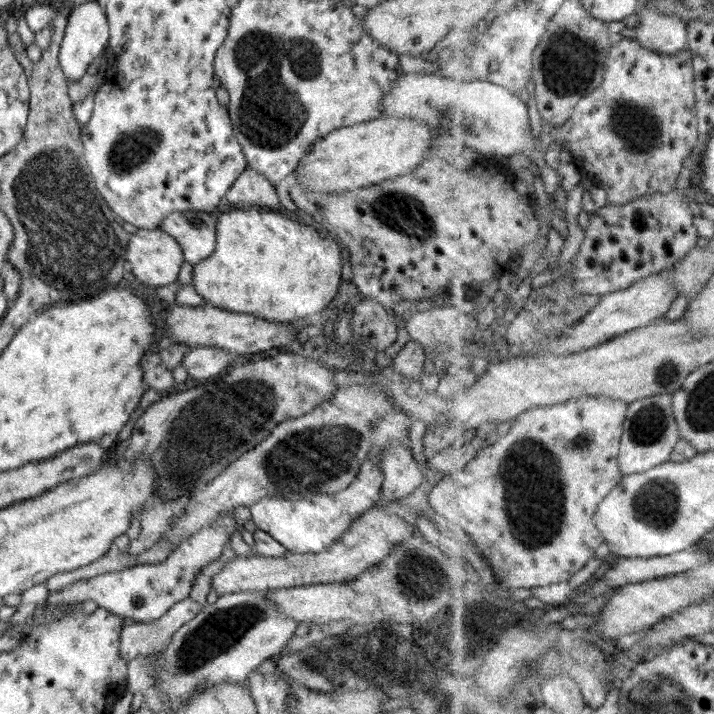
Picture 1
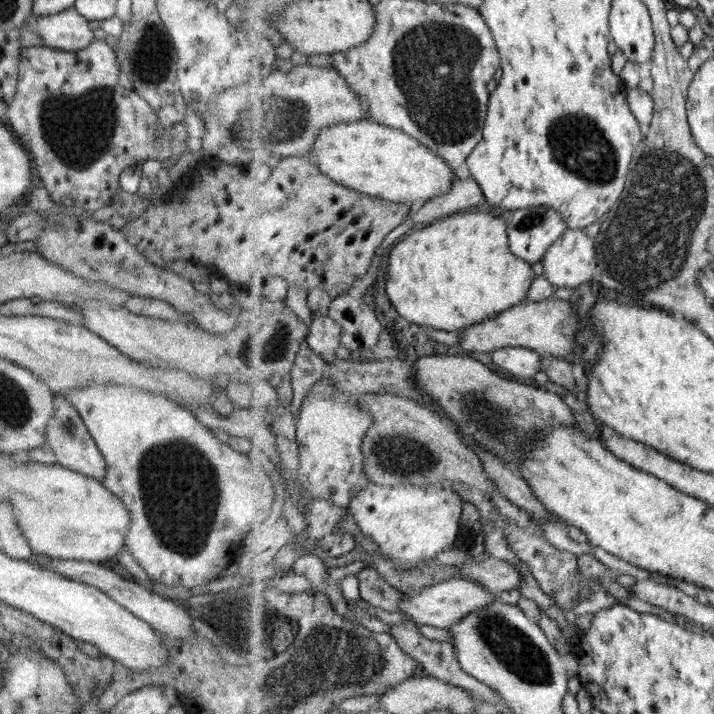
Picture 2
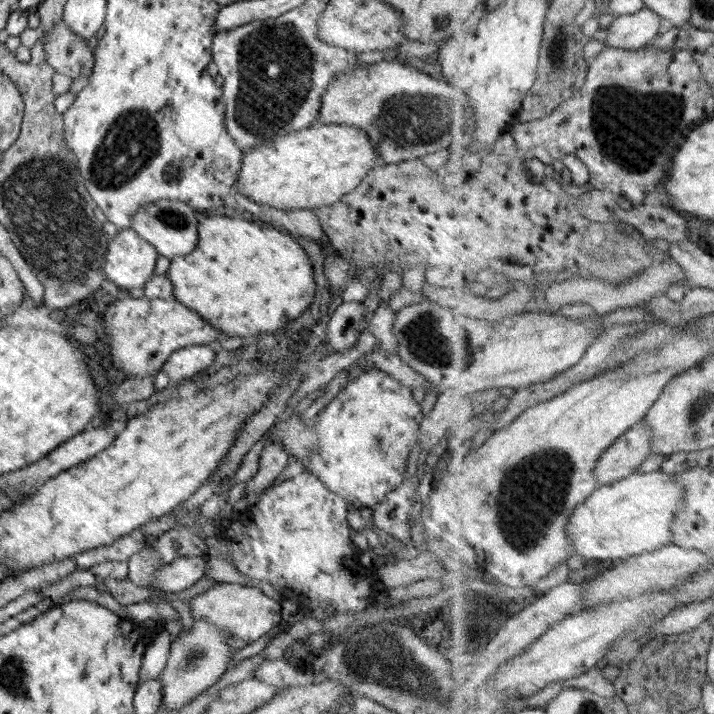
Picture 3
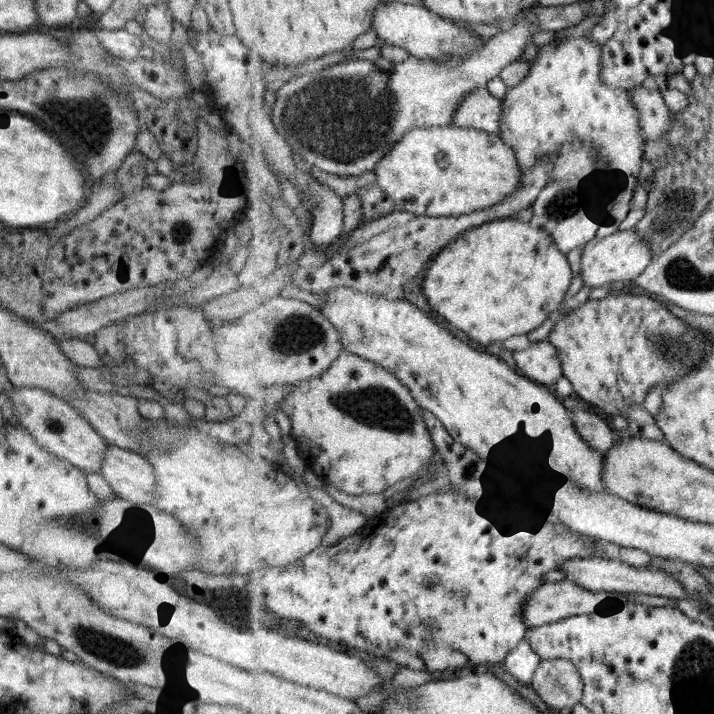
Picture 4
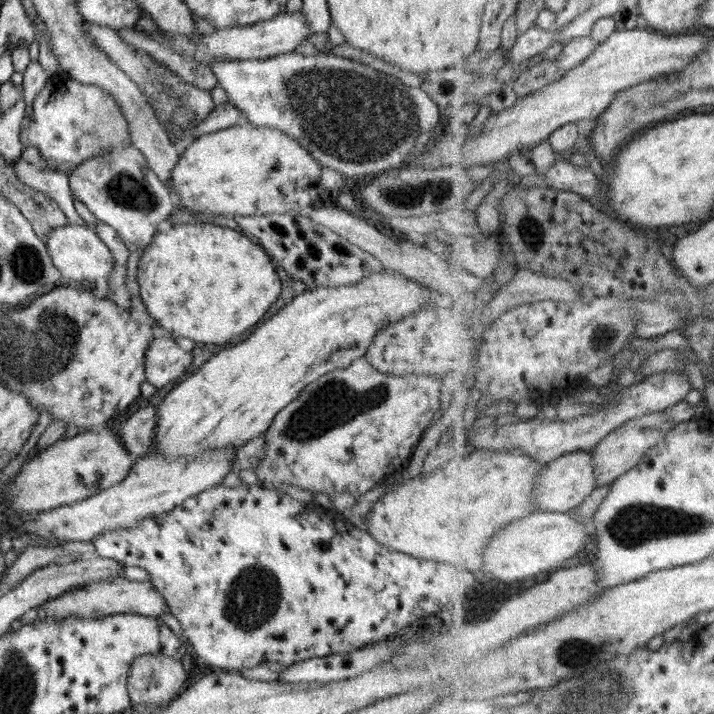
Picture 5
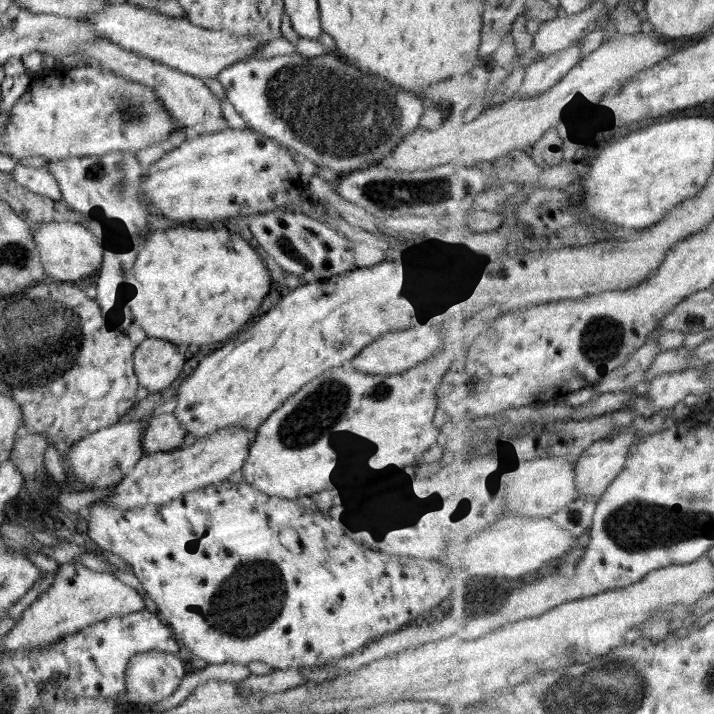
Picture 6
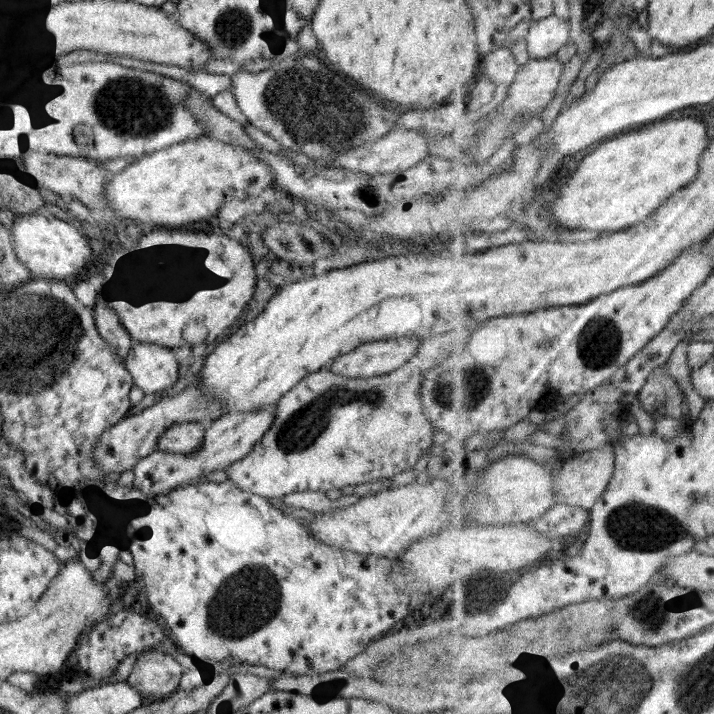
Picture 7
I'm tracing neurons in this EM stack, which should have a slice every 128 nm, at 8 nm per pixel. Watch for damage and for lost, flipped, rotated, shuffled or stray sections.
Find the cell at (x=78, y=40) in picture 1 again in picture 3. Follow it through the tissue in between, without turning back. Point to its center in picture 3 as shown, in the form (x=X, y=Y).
(x=85, y=9)

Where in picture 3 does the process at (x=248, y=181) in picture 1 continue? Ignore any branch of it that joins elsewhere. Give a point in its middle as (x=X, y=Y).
(x=306, y=223)

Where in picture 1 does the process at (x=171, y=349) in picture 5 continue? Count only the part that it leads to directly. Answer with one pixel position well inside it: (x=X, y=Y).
(x=202, y=363)

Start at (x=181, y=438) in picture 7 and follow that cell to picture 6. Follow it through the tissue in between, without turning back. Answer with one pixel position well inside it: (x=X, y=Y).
(x=163, y=433)

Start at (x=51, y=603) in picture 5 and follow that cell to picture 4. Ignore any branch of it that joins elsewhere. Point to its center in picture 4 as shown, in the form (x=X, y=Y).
(x=547, y=604)

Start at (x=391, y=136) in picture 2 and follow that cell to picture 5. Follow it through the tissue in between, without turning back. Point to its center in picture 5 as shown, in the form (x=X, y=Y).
(x=247, y=171)

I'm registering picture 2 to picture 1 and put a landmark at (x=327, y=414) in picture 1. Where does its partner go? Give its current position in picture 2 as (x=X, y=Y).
(x=386, y=414)

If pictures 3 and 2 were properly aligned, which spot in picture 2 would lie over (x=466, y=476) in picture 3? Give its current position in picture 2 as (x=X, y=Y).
(x=247, y=476)

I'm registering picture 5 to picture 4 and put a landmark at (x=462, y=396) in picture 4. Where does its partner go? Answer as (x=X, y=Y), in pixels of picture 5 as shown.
(x=251, y=396)

